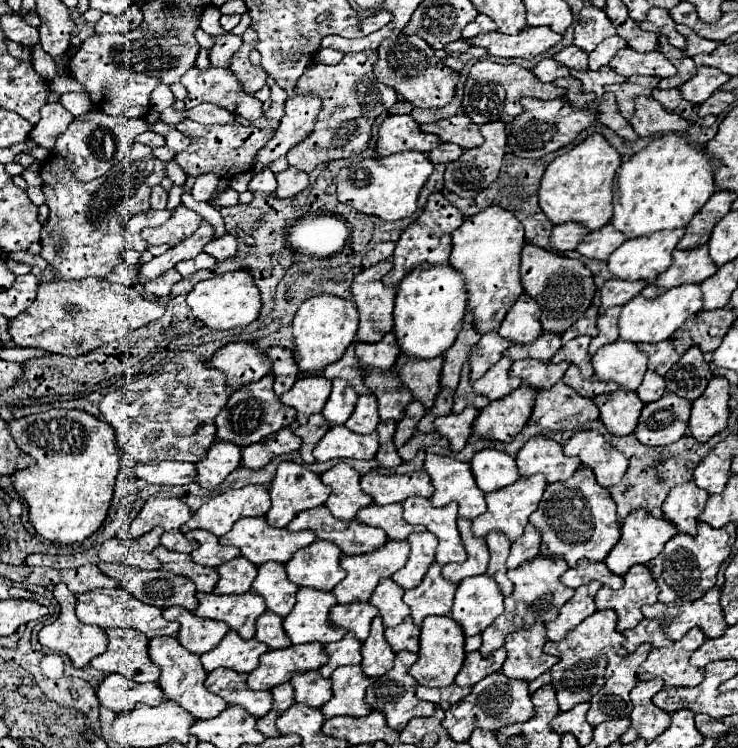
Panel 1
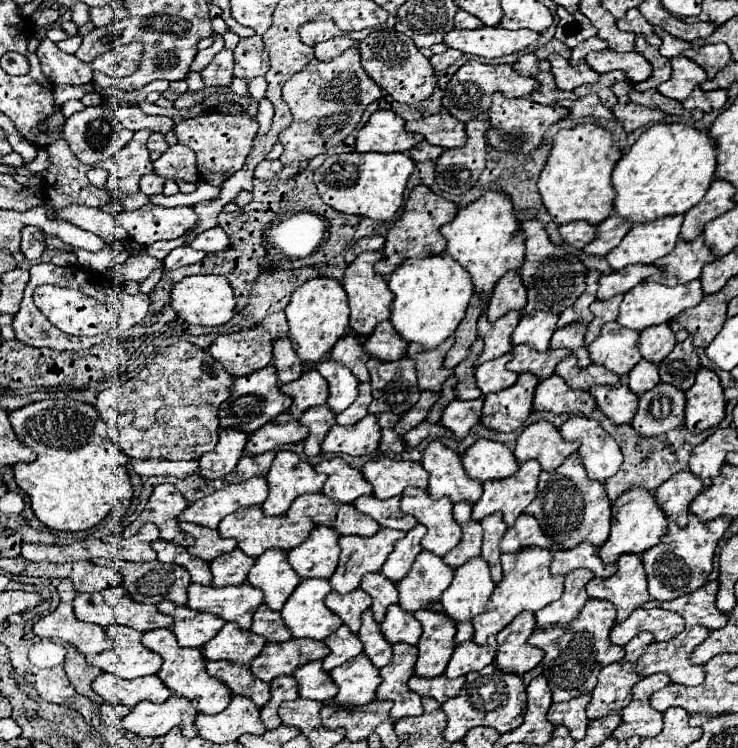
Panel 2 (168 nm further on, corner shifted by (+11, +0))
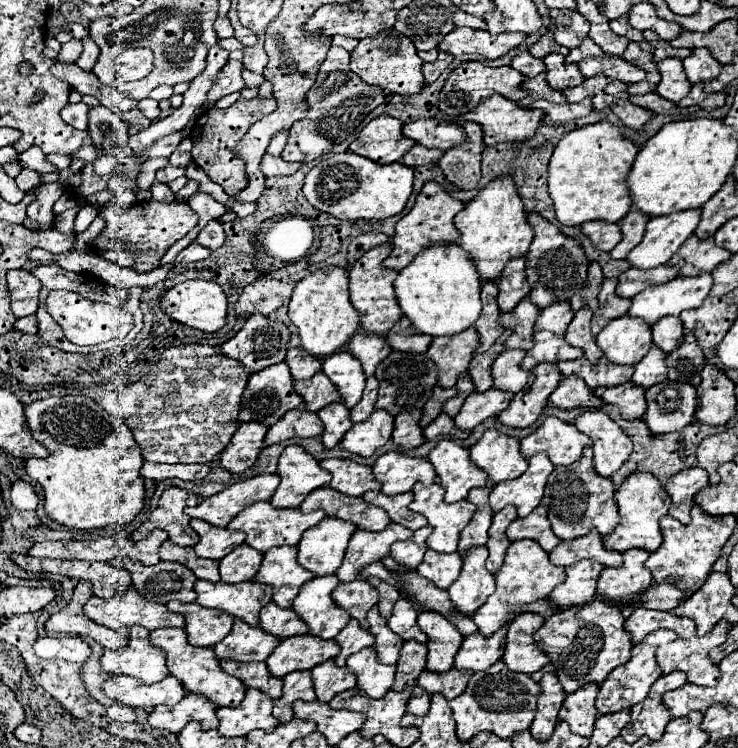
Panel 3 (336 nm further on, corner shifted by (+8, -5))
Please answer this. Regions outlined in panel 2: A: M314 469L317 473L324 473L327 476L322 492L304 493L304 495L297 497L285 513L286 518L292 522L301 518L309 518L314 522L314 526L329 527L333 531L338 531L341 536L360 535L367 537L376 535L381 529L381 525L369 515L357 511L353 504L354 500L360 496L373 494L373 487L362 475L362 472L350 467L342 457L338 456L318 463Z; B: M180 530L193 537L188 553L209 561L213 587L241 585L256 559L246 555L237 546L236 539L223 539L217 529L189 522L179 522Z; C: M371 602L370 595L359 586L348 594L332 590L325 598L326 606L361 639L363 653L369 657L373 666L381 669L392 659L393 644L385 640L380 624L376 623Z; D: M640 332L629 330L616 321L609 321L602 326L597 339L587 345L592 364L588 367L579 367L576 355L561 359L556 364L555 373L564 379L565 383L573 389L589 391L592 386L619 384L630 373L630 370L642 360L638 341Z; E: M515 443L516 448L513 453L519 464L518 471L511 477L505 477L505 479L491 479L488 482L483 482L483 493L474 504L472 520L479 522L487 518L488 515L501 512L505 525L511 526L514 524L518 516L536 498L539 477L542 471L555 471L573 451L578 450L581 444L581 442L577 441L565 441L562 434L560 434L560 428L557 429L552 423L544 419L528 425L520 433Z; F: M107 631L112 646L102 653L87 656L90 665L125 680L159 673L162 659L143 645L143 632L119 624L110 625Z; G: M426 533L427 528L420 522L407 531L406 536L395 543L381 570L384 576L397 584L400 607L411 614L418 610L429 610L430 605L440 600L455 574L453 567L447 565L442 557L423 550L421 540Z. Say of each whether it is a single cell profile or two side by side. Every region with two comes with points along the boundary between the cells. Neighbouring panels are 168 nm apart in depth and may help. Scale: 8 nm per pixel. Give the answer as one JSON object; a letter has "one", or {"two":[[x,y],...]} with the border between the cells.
{"A":{"two":[[321,492],[339,502],[349,502],[352,504]]},"B":{"two":[[236,545],[233,549],[216,556],[209,562]]},"C":{"two":[[370,608],[368,607],[361,614],[357,634]]},"D":{"two":[[592,362],[602,364],[622,379]]},"E":{"two":[[519,464],[531,458],[536,460],[543,470]]},"F":"one","G":{"two":[[422,549],[413,560],[407,573],[397,584]]}}

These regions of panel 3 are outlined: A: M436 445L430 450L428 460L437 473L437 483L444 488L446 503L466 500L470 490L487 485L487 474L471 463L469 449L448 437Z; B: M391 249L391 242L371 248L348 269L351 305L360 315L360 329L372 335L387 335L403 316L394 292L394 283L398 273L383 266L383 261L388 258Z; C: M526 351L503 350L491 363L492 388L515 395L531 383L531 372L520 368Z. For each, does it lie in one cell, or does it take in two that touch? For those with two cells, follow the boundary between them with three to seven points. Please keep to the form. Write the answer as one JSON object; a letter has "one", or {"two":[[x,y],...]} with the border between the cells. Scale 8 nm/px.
{"A":"one","B":"one","C":"one"}

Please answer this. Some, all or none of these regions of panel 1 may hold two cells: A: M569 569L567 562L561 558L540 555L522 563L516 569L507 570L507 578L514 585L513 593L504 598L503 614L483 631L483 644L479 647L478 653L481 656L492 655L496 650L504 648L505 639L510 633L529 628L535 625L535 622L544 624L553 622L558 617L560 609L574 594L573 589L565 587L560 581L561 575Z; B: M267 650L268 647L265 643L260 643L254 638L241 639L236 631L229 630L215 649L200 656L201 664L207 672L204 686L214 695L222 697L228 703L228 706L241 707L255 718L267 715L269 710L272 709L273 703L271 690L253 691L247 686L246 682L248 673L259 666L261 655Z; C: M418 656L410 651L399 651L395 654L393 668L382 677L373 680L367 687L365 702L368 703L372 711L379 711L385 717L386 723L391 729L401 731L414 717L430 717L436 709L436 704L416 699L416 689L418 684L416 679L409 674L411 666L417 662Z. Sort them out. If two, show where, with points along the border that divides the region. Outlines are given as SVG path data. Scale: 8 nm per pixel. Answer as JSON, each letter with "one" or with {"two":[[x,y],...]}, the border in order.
{"A":"one","B":{"two":[[207,673],[214,668],[223,667],[239,670],[247,674]]},"C":"one"}

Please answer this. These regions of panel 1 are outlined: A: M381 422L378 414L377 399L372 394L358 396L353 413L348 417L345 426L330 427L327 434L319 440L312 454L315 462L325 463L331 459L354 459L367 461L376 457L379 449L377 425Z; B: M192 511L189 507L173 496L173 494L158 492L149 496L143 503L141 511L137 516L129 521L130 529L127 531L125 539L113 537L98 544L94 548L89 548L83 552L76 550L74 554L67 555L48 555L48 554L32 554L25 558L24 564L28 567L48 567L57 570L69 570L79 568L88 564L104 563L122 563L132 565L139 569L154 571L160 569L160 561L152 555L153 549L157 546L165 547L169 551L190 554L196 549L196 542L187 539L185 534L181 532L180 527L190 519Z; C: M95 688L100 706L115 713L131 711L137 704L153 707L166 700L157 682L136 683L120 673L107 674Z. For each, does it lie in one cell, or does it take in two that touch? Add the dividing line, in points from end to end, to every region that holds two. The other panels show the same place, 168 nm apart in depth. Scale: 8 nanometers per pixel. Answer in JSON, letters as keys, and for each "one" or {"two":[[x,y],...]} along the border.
{"A":{"two":[[344,426],[359,434],[375,432]]},"B":{"two":[[125,539],[137,538],[154,527],[159,527],[161,529],[160,545]]},"C":"one"}

